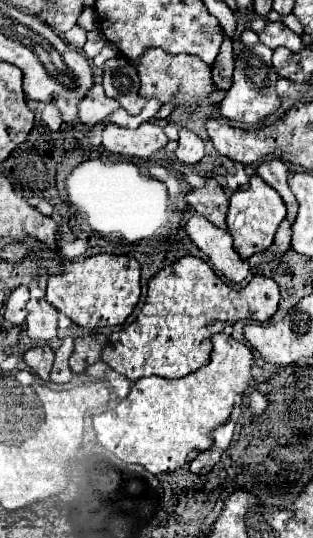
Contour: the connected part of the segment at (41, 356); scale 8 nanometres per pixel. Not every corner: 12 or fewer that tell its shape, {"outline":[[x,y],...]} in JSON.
{"outline":[[35,346],[23,354],[25,364],[49,380],[53,350]]}

